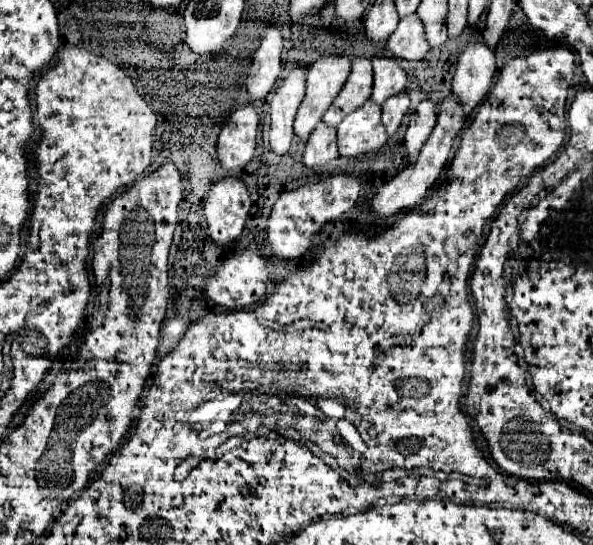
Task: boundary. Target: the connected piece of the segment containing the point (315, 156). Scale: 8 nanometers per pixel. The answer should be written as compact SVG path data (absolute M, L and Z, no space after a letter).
M319 122L313 130L311 138L307 140L307 148L303 152L303 164L311 170L329 164L331 160L339 158L337 154L337 140L335 140L335 128Z

